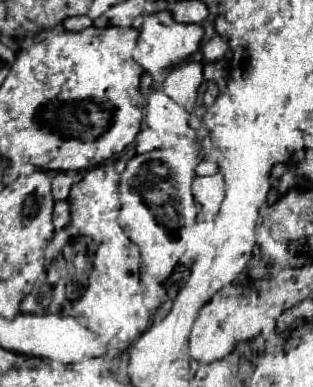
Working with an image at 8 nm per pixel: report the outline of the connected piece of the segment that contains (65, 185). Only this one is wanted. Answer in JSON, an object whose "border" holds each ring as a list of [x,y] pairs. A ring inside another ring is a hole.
{"border":[[[59,172],[51,182],[53,182],[53,196],[55,196],[55,200],[63,200],[63,198],[69,196],[69,190],[73,186],[73,178],[71,178],[69,172]]]}

